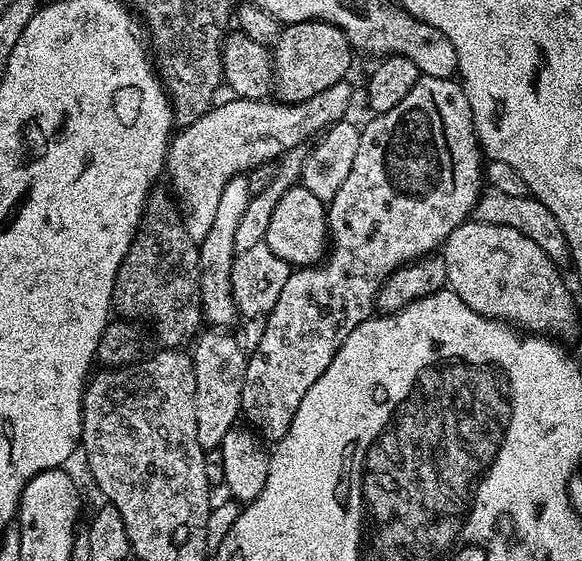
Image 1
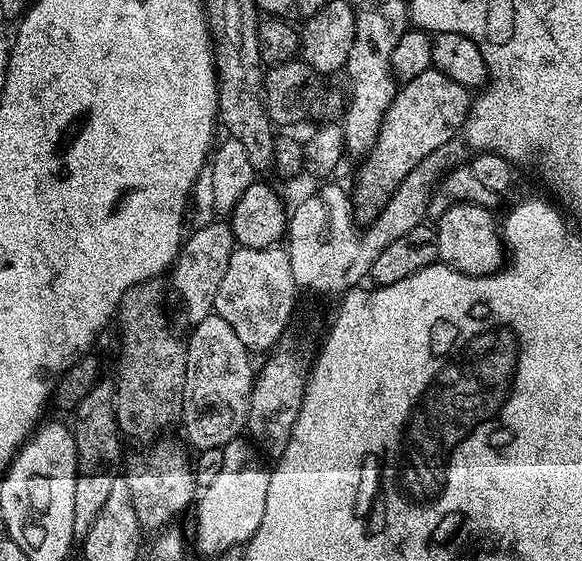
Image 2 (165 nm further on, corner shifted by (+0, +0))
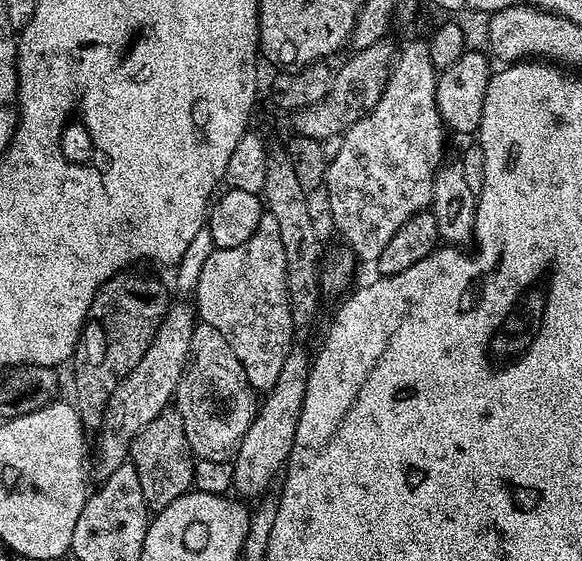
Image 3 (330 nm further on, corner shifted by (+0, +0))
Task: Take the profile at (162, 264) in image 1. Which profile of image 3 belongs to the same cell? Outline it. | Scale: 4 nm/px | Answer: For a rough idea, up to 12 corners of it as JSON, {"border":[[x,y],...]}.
{"border":[[169,406],[134,438],[149,509],[193,487],[192,447]]}

